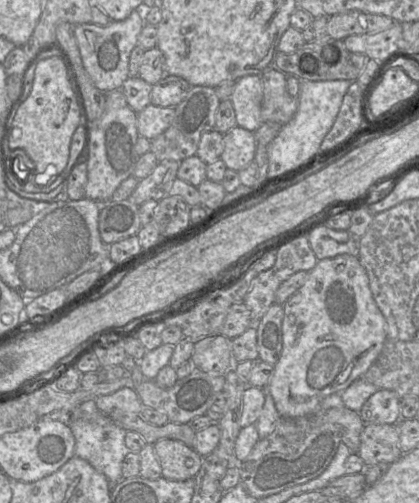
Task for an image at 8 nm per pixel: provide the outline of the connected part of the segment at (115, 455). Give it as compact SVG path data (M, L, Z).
M94 400L79 405L69 416L69 427L75 438L75 456L86 460L98 472L102 473L110 484L116 485L123 478L122 462L130 452L125 445L126 430L103 414Z

